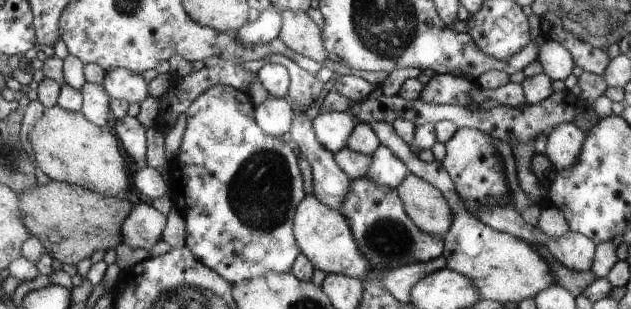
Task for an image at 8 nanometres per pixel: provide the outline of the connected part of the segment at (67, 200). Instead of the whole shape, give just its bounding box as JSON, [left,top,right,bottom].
[18,181,134,265]

